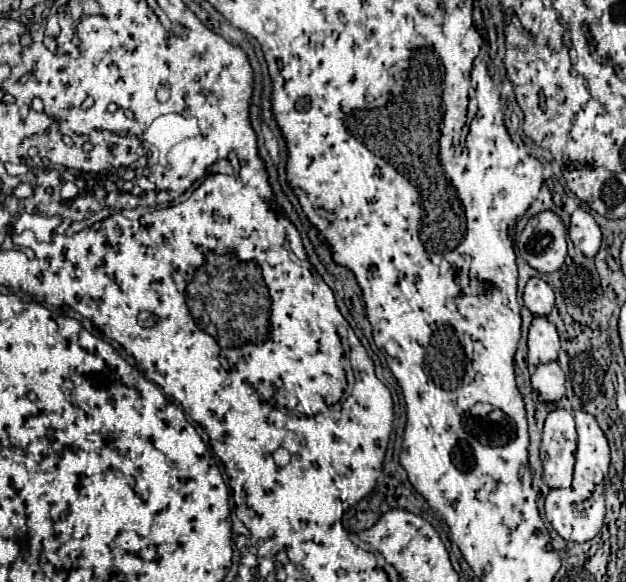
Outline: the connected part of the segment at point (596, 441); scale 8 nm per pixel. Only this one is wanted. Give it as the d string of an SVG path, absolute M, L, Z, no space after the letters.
M574 411L576 431L578 431L578 451L576 451L576 467L574 481L568 489L550 489L546 497L546 519L552 523L556 533L566 541L584 543L590 541L604 523L604 477L610 467L610 447L604 431L598 427L596 419L586 411Z

